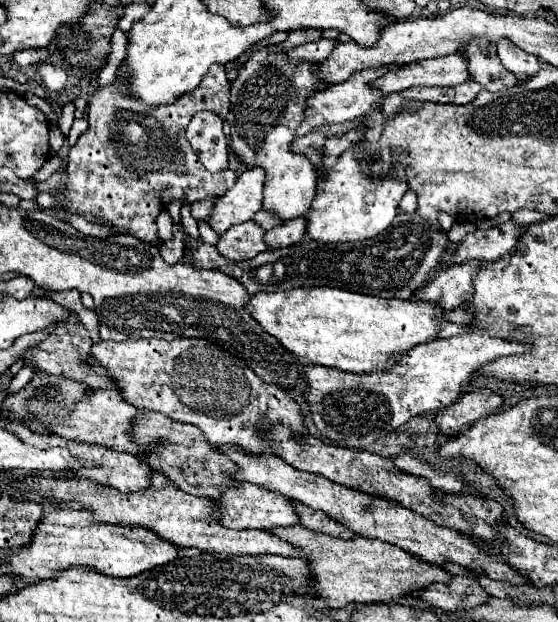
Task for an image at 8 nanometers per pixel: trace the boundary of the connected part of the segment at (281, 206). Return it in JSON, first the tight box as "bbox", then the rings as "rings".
{"bbox":[228,45,328,221],"rings":[[[270,45],[254,51],[250,59],[238,69],[236,81],[232,81],[228,111],[230,139],[242,163],[248,167],[260,165],[266,169],[264,209],[272,209],[282,221],[304,217],[316,197],[316,183],[320,173],[308,161],[308,157],[294,153],[290,143],[296,139],[296,129],[304,119],[306,99],[326,87],[328,83],[316,75],[316,63],[294,63],[288,57],[288,49],[272,51]]]}

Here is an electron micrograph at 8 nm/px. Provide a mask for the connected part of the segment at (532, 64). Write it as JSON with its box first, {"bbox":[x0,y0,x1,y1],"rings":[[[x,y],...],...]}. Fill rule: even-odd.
{"bbox":[498,41,540,79],"rings":[[[500,41],[498,45],[498,59],[502,65],[512,71],[520,79],[530,79],[540,71],[540,59],[534,55],[516,49],[516,45],[508,45],[508,41]]]}

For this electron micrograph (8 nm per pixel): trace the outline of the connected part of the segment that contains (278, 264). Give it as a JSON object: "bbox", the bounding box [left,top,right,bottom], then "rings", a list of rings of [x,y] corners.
{"bbox":[186,213,448,299],"rings":[[[398,213],[396,221],[384,233],[380,233],[372,239],[362,239],[356,243],[320,243],[320,241],[312,241],[310,237],[304,237],[296,245],[280,247],[274,251],[264,251],[264,253],[258,253],[254,259],[246,259],[246,261],[238,261],[238,263],[222,257],[214,245],[208,245],[202,241],[196,243],[186,237],[186,247],[192,249],[192,253],[196,253],[194,267],[228,271],[244,287],[248,287],[250,295],[256,295],[260,291],[290,291],[296,287],[338,287],[338,289],[348,289],[348,291],[364,293],[364,295],[376,295],[376,297],[384,297],[384,299],[392,299],[392,297],[412,299],[414,293],[430,281],[430,273],[436,269],[442,255],[446,253],[448,233],[444,229],[434,229],[418,213],[412,213],[412,215]]]}

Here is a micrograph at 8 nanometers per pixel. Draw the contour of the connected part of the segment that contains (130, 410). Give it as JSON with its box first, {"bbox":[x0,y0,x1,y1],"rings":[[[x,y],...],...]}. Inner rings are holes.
{"bbox":[48,389,144,453],"rings":[[[96,389],[90,393],[88,401],[80,401],[74,407],[74,413],[70,415],[70,419],[66,421],[48,421],[48,427],[52,431],[56,431],[58,435],[66,437],[66,439],[74,439],[74,441],[92,441],[98,445],[108,445],[112,449],[120,449],[120,451],[128,451],[128,453],[144,453],[144,445],[136,445],[132,441],[132,423],[140,417],[140,409],[136,409],[134,405],[130,405],[120,391],[112,389],[112,391],[104,391],[104,389]]]}

